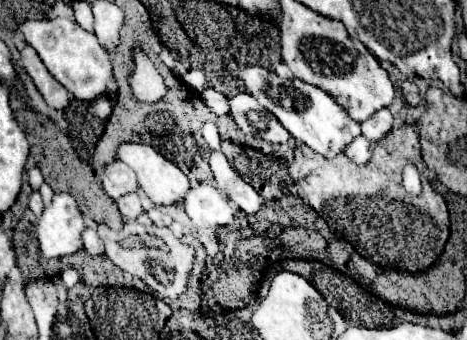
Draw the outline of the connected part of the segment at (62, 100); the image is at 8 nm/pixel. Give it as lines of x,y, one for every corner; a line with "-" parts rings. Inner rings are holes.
25,47
21,51
21,67
27,71
27,75
33,79
35,87
39,89
39,93
43,95
43,99
47,101
49,107
53,109
65,109
71,101
71,93
49,75
47,67
43,65
43,61
39,59
39,55
35,53
33,47

